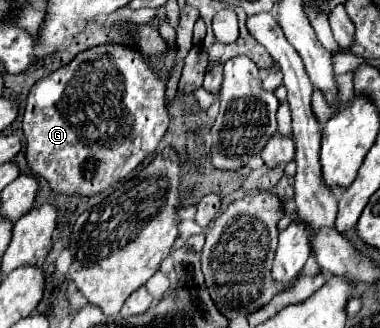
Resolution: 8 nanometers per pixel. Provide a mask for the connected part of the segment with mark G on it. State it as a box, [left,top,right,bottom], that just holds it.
[22,44,168,198]

